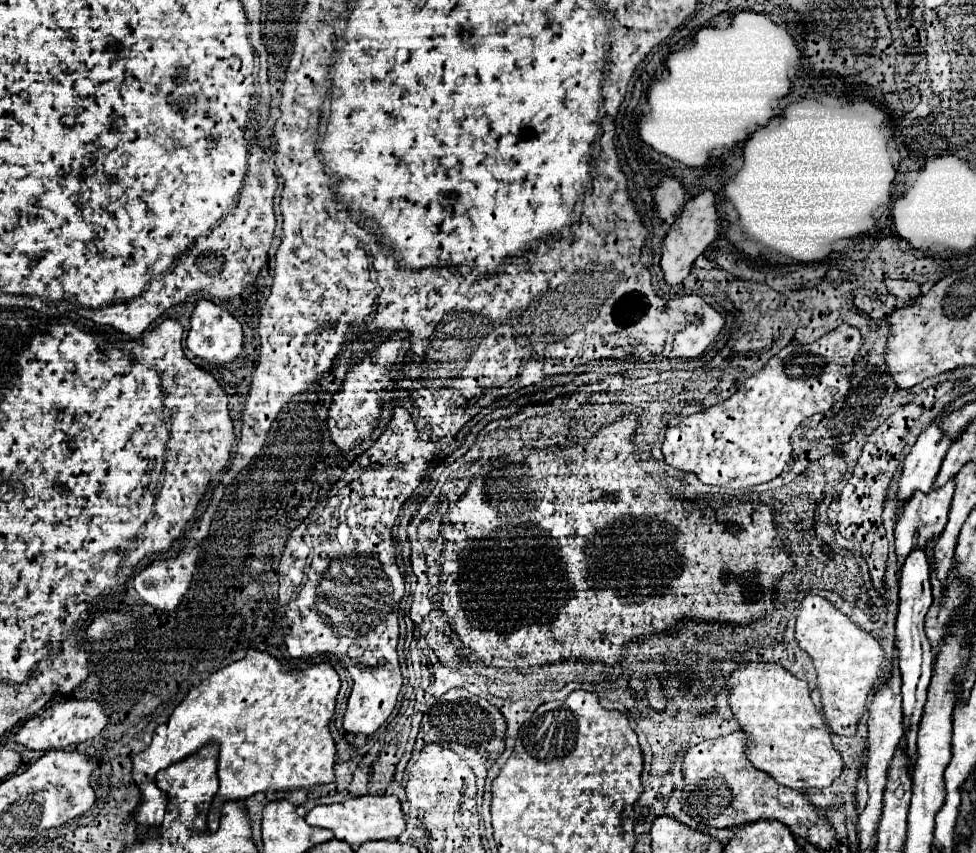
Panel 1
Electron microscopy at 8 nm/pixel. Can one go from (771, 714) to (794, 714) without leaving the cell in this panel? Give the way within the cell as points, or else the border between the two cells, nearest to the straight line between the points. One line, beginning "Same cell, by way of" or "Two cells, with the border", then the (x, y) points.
Same cell, by way of (783, 711)

